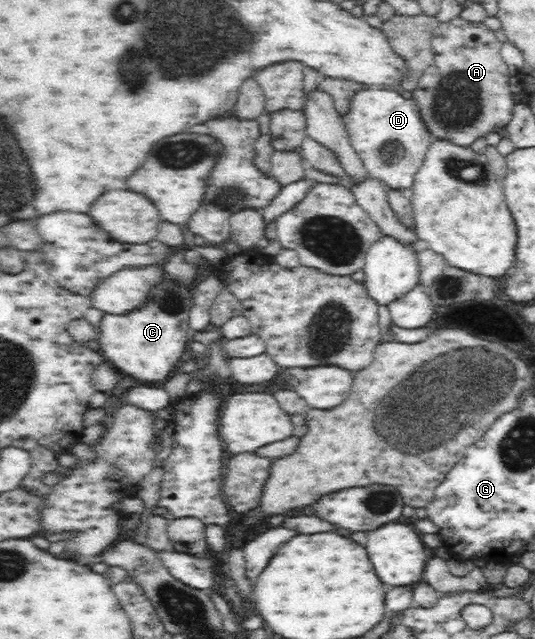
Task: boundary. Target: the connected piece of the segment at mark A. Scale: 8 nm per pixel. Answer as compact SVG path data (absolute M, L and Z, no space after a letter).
M457 16L450 21L438 23L431 39L431 46L434 60L421 75L412 99L419 109L427 130L434 138L445 139L445 142L453 143L458 147L469 148L477 138L506 128L512 119L515 104L511 99L513 93L509 85L512 72L501 57L502 42L497 40L495 31L486 27L483 22L472 23Z

